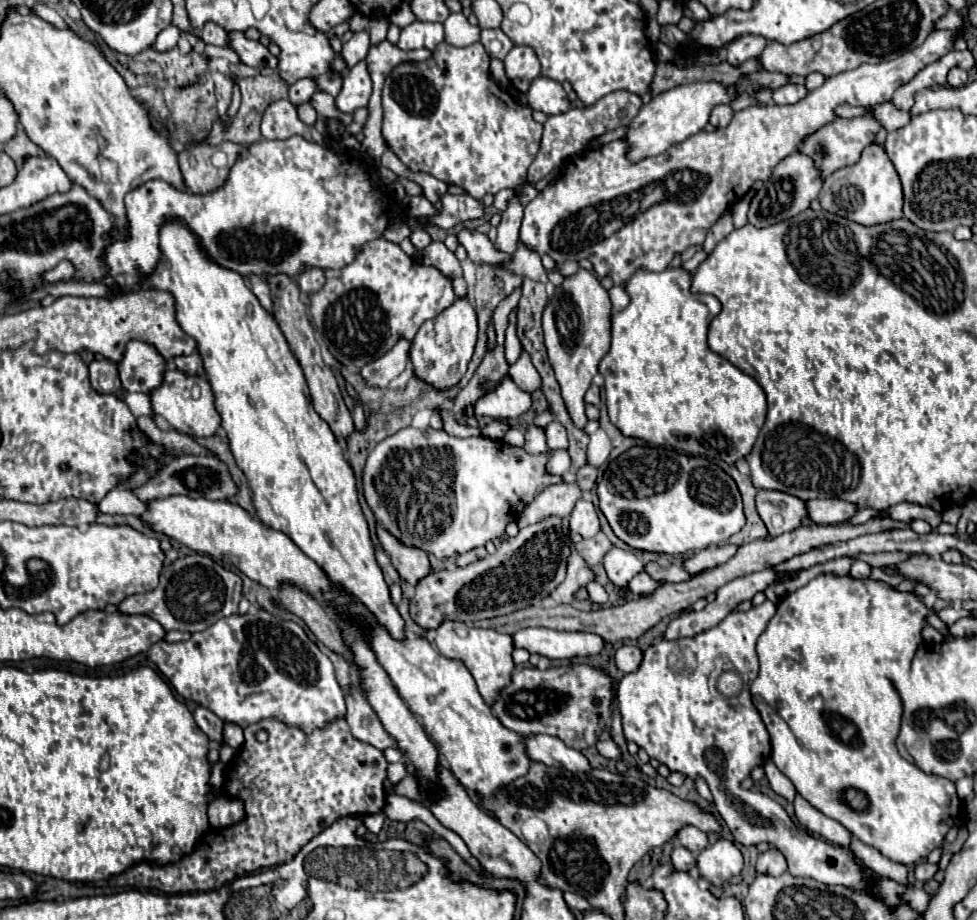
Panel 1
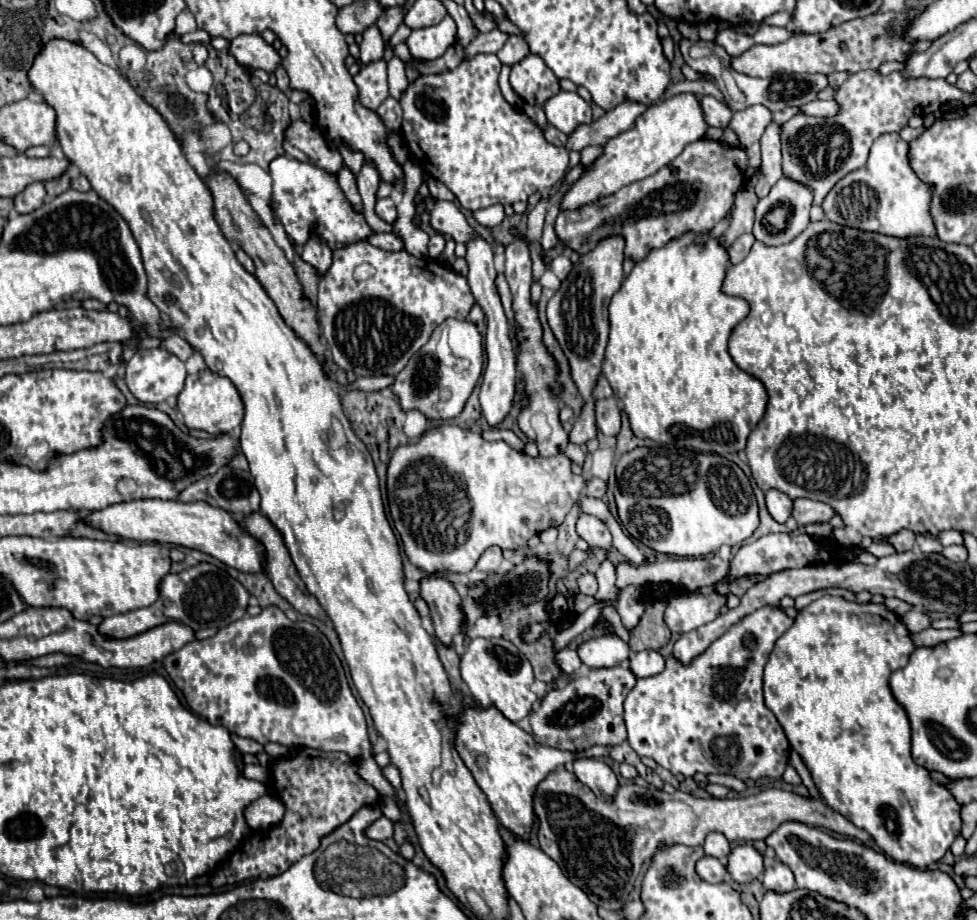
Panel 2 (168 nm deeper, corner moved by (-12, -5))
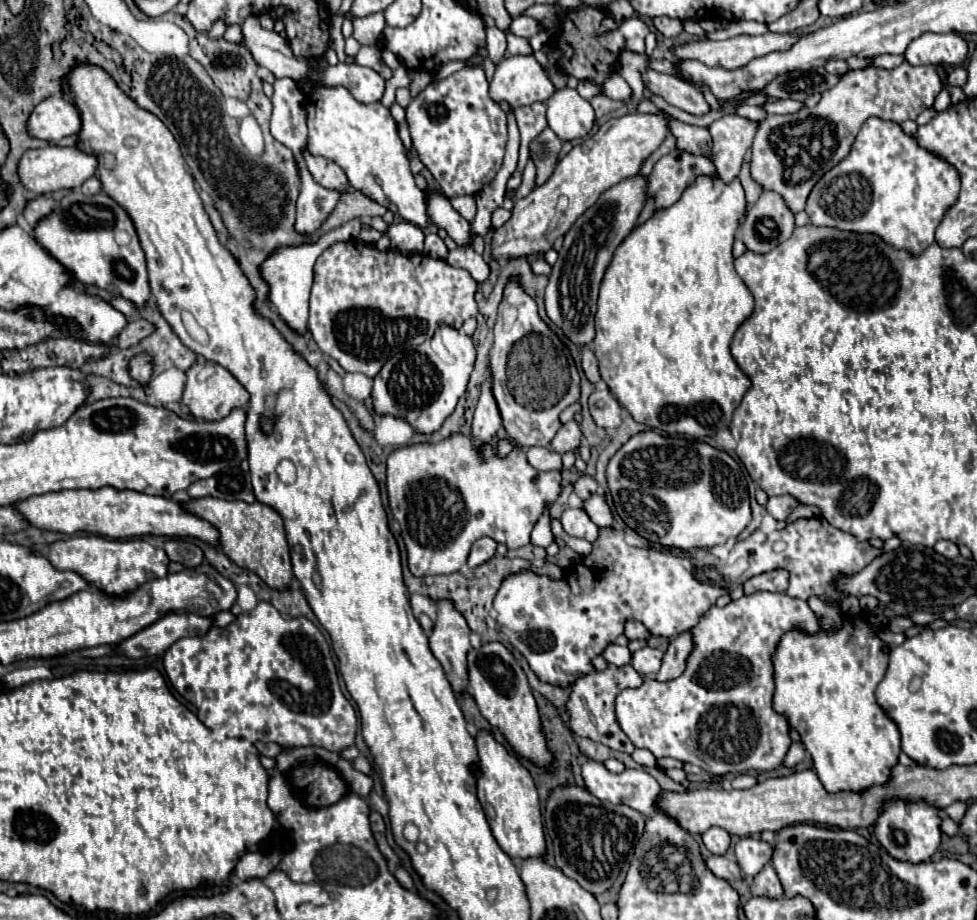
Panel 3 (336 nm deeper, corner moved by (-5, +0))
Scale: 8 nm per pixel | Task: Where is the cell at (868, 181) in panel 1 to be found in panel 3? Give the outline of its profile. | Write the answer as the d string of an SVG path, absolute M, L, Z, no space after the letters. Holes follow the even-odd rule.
M873 117L861 125L861 131L857 133L849 155L817 181L817 185L809 193L805 211L811 225L815 227L873 233L891 247L901 247L905 251L913 251L913 255L921 255L921 251L925 251L925 247L933 243L935 229L945 217L945 211L949 211L949 207L953 207L953 203L957 201L959 189L959 171L949 161L925 151L911 135L903 133L899 123L889 123Z

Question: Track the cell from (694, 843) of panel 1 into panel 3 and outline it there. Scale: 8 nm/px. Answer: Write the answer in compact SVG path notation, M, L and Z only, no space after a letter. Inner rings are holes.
M711 827L711 829L707 829L703 833L703 843L713 855L725 855L729 845L731 845L731 837L729 837L729 833L725 829Z

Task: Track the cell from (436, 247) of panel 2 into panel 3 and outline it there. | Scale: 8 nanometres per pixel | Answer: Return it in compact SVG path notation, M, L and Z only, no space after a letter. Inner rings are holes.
M427 235L425 237L425 253L429 257L437 257L437 259L447 259L447 245L443 243L443 239L439 235Z

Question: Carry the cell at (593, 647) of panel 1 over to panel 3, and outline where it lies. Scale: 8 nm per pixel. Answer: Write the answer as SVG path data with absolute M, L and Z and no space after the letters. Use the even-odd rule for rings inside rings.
M609 645L605 651L603 651L603 657L611 663L611 665L617 665L617 667L623 667L631 661L631 651L627 647L621 647L621 645Z

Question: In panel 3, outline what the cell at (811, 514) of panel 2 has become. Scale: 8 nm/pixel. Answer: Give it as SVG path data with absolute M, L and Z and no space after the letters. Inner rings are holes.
M777 495L777 497L769 497L765 509L777 519L777 521L785 521L787 515L799 505L799 501L791 495Z

